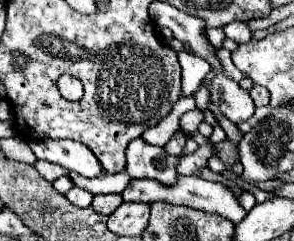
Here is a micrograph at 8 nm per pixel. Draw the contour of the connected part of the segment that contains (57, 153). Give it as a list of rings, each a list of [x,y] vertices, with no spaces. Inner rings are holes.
[[[49,139],[49,141],[31,141],[31,151],[37,159],[45,159],[57,163],[69,171],[77,171],[83,177],[97,177],[101,175],[101,165],[97,163],[95,155],[71,139]]]

